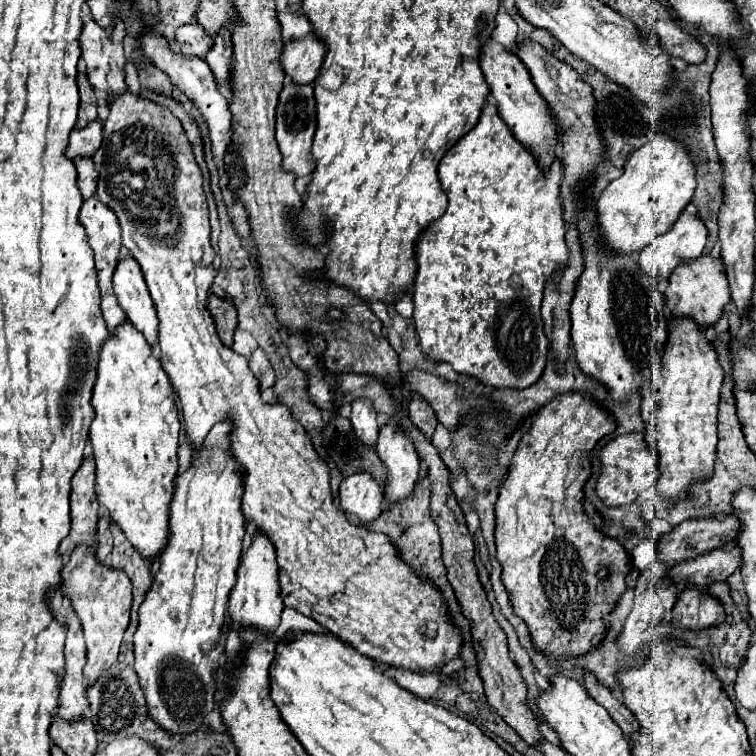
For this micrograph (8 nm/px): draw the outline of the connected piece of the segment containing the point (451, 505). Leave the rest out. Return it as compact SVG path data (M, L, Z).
M400 408L398 418L400 424L406 428L408 436L412 438L416 452L422 458L422 464L428 470L428 478L430 478L430 486L432 486L432 500L430 500L430 510L432 510L432 518L440 530L440 538L442 538L442 558L444 558L444 566L448 570L448 580L454 588L454 594L458 598L460 610L464 614L464 618L470 622L472 628L472 644L478 656L478 672L482 676L484 682L484 692L488 698L488 704L492 708L496 708L496 712L500 712L500 716L520 734L522 740L526 740L530 746L536 746L536 742L544 740L540 734L540 724L534 720L532 710L528 708L526 702L526 686L524 680L520 676L518 666L512 662L510 654L508 654L508 646L506 646L506 634L504 630L498 626L490 602L486 598L486 592L478 580L478 572L474 566L474 542L472 536L466 528L466 520L464 514L456 502L456 496L450 488L450 470L446 468L446 464L440 460L438 450L424 438L424 434L420 434L418 428L412 426L412 422L404 416L408 410Z

